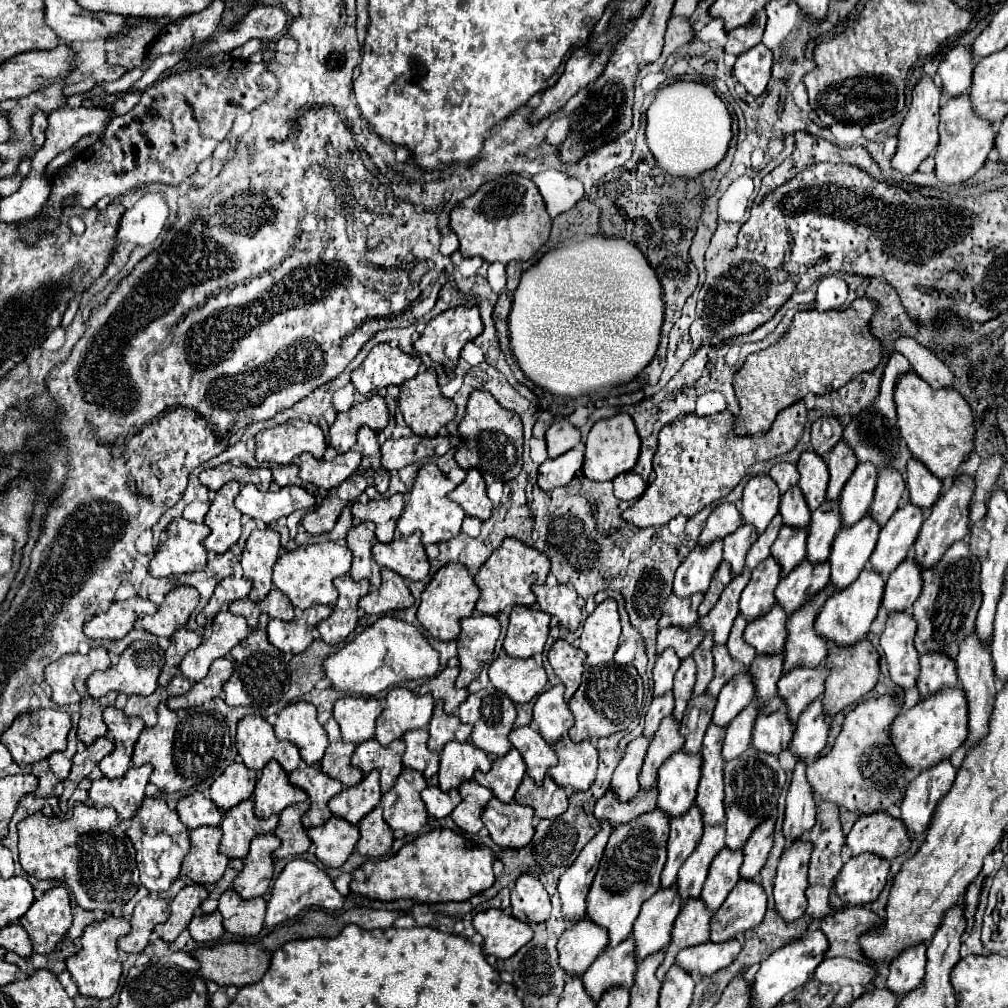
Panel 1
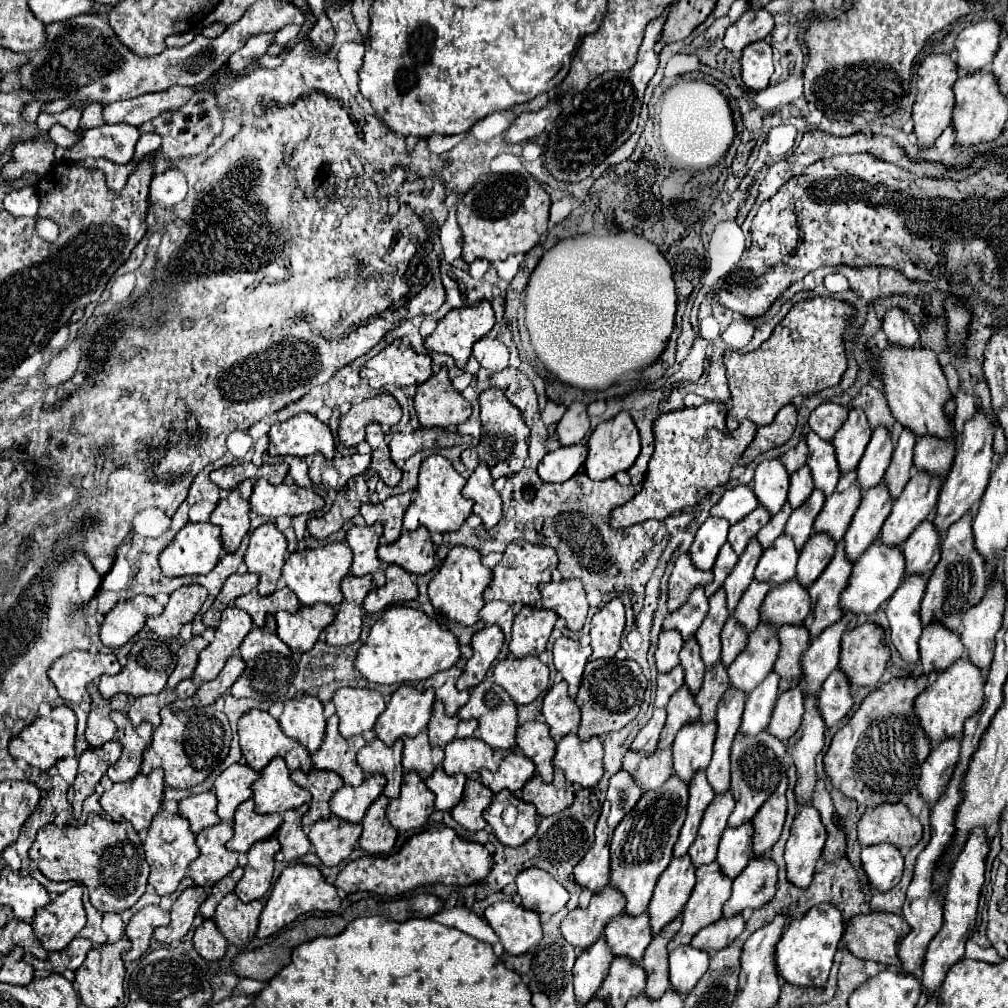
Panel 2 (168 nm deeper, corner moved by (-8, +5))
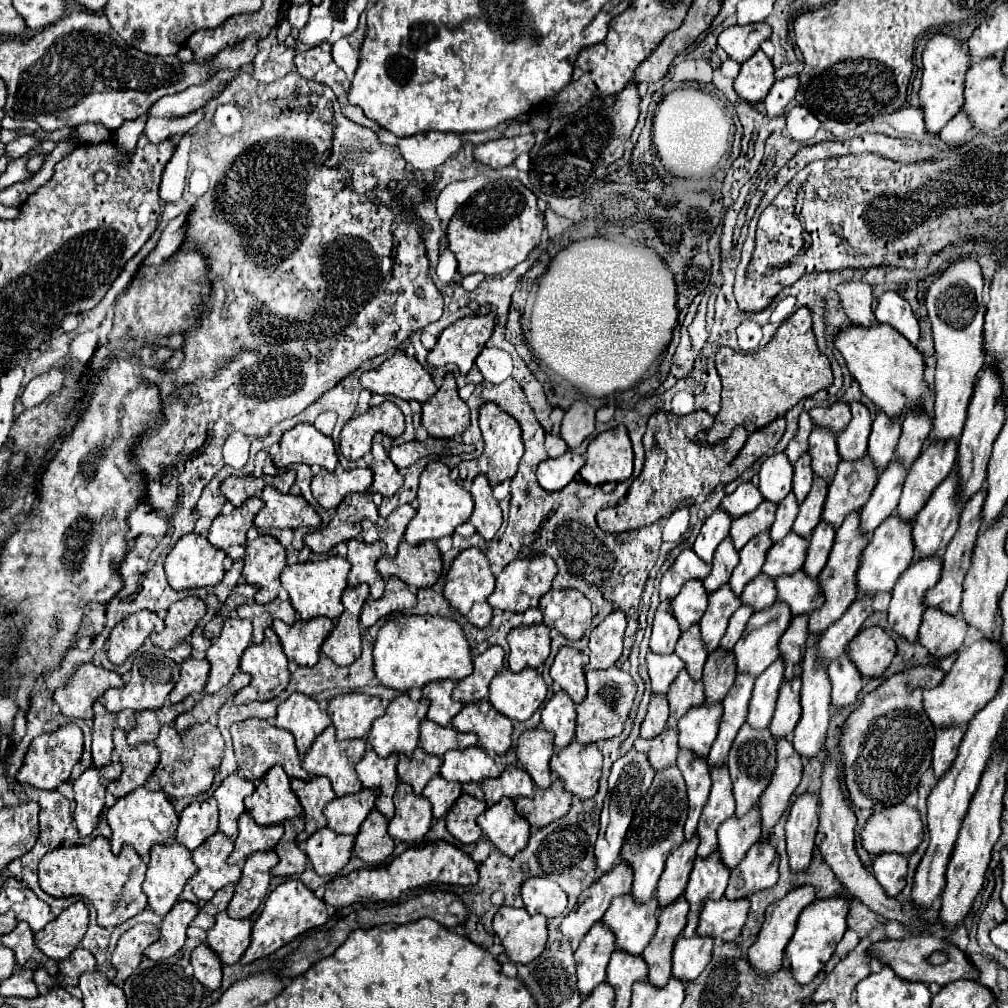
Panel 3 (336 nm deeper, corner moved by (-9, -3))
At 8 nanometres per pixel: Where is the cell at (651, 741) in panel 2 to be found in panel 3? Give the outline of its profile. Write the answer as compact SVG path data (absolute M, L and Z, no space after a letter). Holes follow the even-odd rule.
M652 694L646 718L644 718L642 728L640 728L640 736L642 738L658 736L666 728L666 720L668 720L668 698L666 698L666 694Z

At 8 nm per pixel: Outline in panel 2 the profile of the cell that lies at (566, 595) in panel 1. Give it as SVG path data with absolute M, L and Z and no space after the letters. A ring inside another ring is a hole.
M561 580L541 584L543 606L555 610L565 618L569 630L581 630L585 626L589 604L585 600L585 590L581 580Z

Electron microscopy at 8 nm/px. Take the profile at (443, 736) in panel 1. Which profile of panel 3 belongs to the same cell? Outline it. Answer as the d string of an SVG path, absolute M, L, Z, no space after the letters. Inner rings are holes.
M430 720L420 724L420 748L434 756L444 756L448 750L456 748L456 730L454 726L438 726Z

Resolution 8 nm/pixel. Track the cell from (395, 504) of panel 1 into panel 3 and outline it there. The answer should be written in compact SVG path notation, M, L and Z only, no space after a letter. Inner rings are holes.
M404 504L404 506L398 506L388 518L380 520L378 524L372 524L370 520L364 520L362 522L362 540L366 544L382 540L382 542L386 542L388 556L390 558L396 556L398 544L404 536L404 530L406 530L408 522L414 518L414 512L416 510L410 504Z

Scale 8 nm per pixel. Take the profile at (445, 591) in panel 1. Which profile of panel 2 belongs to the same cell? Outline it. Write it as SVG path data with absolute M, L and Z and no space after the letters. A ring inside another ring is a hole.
M455 546L443 566L439 568L439 572L433 576L433 580L429 582L429 598L433 608L443 614L445 618L459 622L463 626L473 626L479 618L479 610L483 608L485 600L483 600L483 590L489 586L491 582L491 570L485 568L481 564L481 554L475 548L467 548L467 546Z

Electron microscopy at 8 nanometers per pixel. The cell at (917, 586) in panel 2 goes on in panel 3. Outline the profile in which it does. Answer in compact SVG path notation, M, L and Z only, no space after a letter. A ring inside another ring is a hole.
M942 558L938 560L916 560L900 574L888 608L888 620L894 632L910 642L918 640L918 628L924 612L924 594L940 580Z

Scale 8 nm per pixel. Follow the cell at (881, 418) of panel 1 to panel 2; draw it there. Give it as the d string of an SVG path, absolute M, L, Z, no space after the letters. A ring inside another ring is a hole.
M893 308L893 310L889 310L885 314L883 332L887 334L887 340L889 340L891 346L917 348L919 332L915 330L915 326L909 320L909 316L903 310L899 310L899 308Z

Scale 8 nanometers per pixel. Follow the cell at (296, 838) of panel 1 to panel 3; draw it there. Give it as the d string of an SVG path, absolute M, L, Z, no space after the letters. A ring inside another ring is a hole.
M294 818L294 820L286 820L286 822L282 822L282 826L284 826L284 836L280 838L280 842L276 844L276 848L274 848L274 852L278 854L278 858L280 858L280 862L278 862L278 866L272 870L272 876L282 876L282 878L294 878L294 876L298 876L298 874L302 874L304 872L304 868L306 868L306 862L308 862L308 858L306 858L306 854L298 848L298 844L296 844L296 834L304 828L304 820L302 818Z

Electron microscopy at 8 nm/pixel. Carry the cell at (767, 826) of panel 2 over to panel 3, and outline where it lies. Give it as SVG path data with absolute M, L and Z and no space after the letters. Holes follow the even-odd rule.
M776 738L776 770L764 796L760 796L762 810L762 838L770 836L770 828L778 822L790 804L790 796L800 784L802 760L794 750L790 738Z

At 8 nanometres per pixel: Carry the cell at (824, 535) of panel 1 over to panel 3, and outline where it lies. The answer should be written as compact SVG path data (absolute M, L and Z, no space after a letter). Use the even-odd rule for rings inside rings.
M866 454L856 462L842 460L828 488L828 498L822 510L822 520L840 528L844 518L866 504L872 488L878 482L878 472L872 468L872 458Z

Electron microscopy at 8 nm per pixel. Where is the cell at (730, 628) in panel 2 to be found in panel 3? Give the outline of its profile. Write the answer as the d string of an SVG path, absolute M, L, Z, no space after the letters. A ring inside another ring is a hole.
M744 604L744 606L740 606L740 608L732 614L732 620L730 620L730 624L728 624L728 630L726 630L726 634L722 636L722 640L720 640L720 648L726 648L726 650L732 650L732 648L734 648L734 644L738 642L738 638L740 638L742 632L744 632L746 622L748 622L748 618L752 616L752 612L754 612L754 610Z

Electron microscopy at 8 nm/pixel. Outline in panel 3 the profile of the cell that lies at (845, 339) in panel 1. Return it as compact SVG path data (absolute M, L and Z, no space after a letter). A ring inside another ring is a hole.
M798 308L788 316L772 340L758 352L740 354L732 348L720 348L716 352L716 370L722 378L722 404L714 416L712 428L706 432L706 440L716 444L730 436L736 426L744 426L748 432L764 428L772 420L784 416L802 398L828 388L832 384L830 360L820 354L812 332L812 312Z

